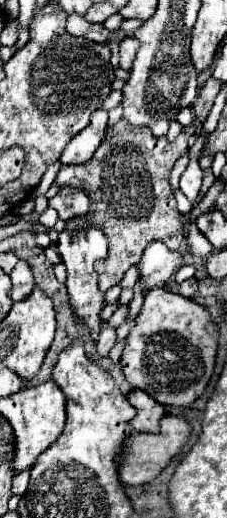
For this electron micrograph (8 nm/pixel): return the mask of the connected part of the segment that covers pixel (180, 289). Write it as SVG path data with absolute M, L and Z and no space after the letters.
M188 278L188 280L180 282L180 284L178 284L176 280L170 280L164 288L170 290L170 292L174 292L174 294L186 296L186 298L192 298L192 296L196 294L196 290L198 290L198 286L196 286L196 278Z

